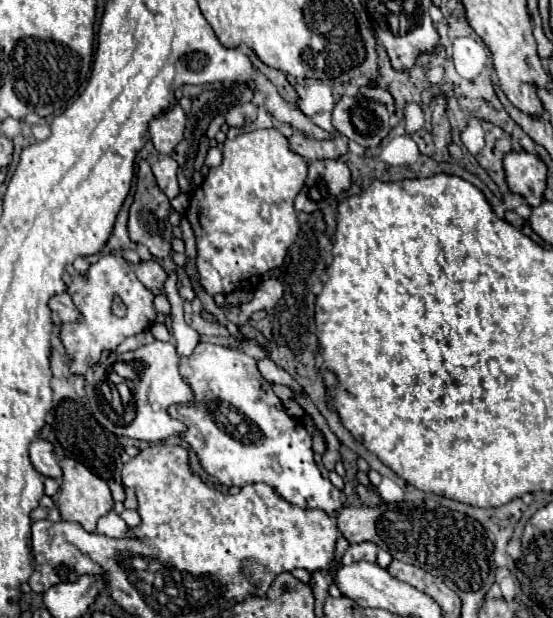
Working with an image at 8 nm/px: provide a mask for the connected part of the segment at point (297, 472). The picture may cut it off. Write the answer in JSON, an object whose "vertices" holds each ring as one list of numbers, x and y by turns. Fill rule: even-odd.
{"vertices":[[198,344,190,356,192,366,192,376,186,378,186,382,194,390,194,402,176,404,168,408,168,413,173,418,182,421,188,430,182,436,192,450,198,454,204,470,214,482,220,482,224,486,246,486,252,482,264,482,272,486,280,498,284,498,290,504,296,504,300,508,320,508,328,512,330,516,336,516,336,510,342,508,344,504,344,494,332,486,330,480,320,476,320,470,314,462,314,450,312,450,312,436,306,432,302,422,296,422,292,416,286,414,282,402,272,390,272,384,262,378,262,374,256,368,256,360,246,354,242,348,226,348,218,344],[198,404,208,412,208,418,200,416,196,420,190,420,188,414,198,410]]}

